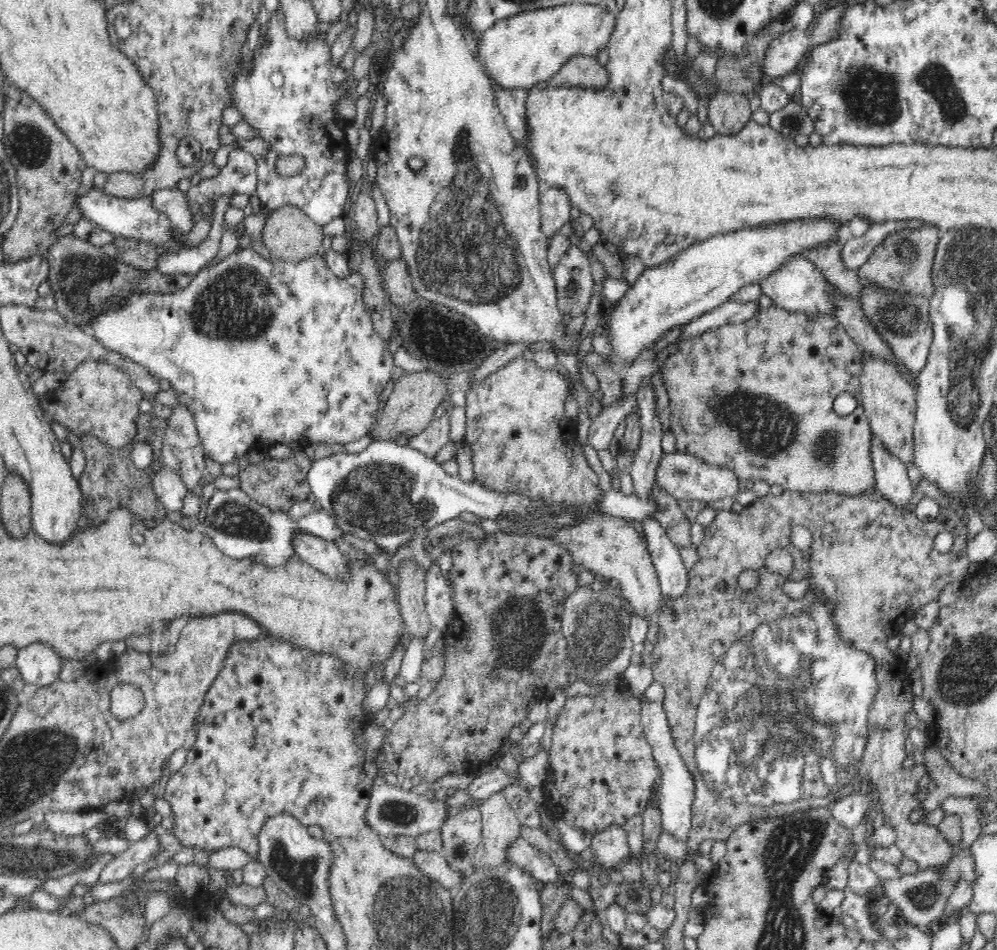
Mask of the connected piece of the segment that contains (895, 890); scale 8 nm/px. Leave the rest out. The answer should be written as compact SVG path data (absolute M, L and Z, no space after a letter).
M970 847L961 854L954 854L951 862L940 871L938 869L918 870L915 874L903 875L898 880L883 880L882 891L890 899L890 902L897 905L898 918L916 925L921 931L931 931L944 921L945 907L953 892L953 887L960 878L966 879L972 887L978 878L974 873L974 859L970 855Z

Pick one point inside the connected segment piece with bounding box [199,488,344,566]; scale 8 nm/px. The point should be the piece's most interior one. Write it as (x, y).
(241, 528)

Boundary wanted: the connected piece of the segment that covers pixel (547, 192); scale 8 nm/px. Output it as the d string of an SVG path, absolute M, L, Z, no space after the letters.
M540 185L540 213L542 234L548 239L559 232L560 227L570 220L570 197L560 187Z

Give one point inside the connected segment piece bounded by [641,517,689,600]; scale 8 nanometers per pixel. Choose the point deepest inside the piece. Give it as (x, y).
(672, 575)

